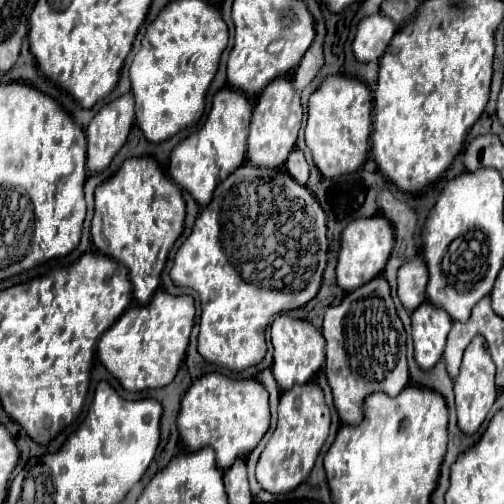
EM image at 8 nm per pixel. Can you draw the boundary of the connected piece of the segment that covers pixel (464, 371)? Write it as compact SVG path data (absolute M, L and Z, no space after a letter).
M476 336L464 352L460 376L454 380L454 394L456 394L456 410L458 410L458 428L464 434L478 432L480 424L484 422L486 414L490 412L498 396L498 390L494 388L494 362L486 348L486 340L482 340L482 336Z

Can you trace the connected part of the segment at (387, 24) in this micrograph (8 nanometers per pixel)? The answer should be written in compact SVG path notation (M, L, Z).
M384 14L366 16L358 24L358 32L352 42L354 56L360 62L380 60L380 56L384 54L394 34L396 34L396 24L390 18L386 18Z

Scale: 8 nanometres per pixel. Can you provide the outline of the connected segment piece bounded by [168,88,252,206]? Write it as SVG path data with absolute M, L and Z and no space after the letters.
M222 88L214 96L212 110L204 126L198 132L190 134L172 150L170 168L168 168L170 178L178 186L182 186L200 206L208 206L214 188L244 164L250 118L252 118L252 106L248 98L234 88Z

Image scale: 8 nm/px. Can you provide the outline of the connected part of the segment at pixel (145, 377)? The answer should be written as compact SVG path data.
M158 290L150 304L128 308L120 320L102 334L98 358L128 392L168 386L186 356L194 314L194 300L190 296L170 296L168 292Z

